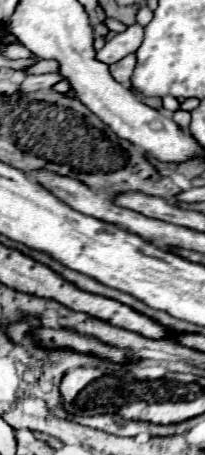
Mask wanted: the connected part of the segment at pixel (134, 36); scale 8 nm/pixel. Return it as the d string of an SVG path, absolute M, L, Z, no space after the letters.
M132 24L126 32L116 34L106 42L102 50L98 50L98 60L106 64L114 64L128 54L134 54L144 40L144 28L140 24Z

